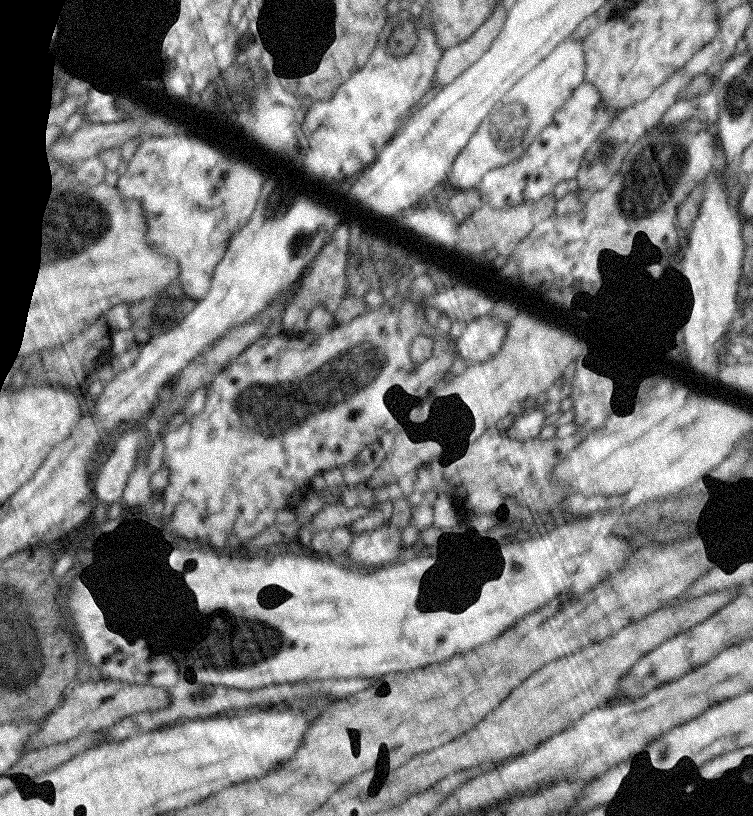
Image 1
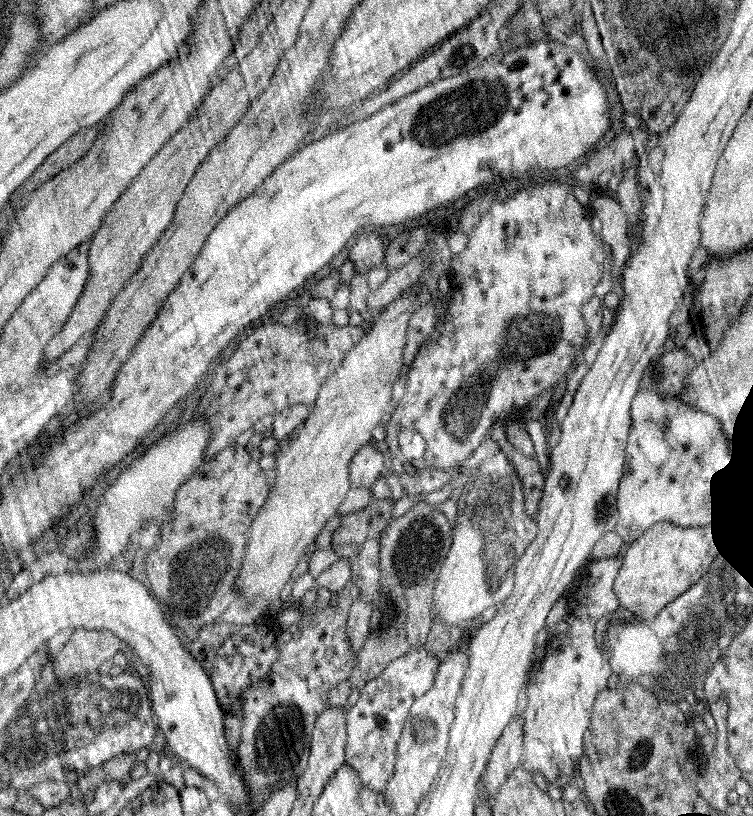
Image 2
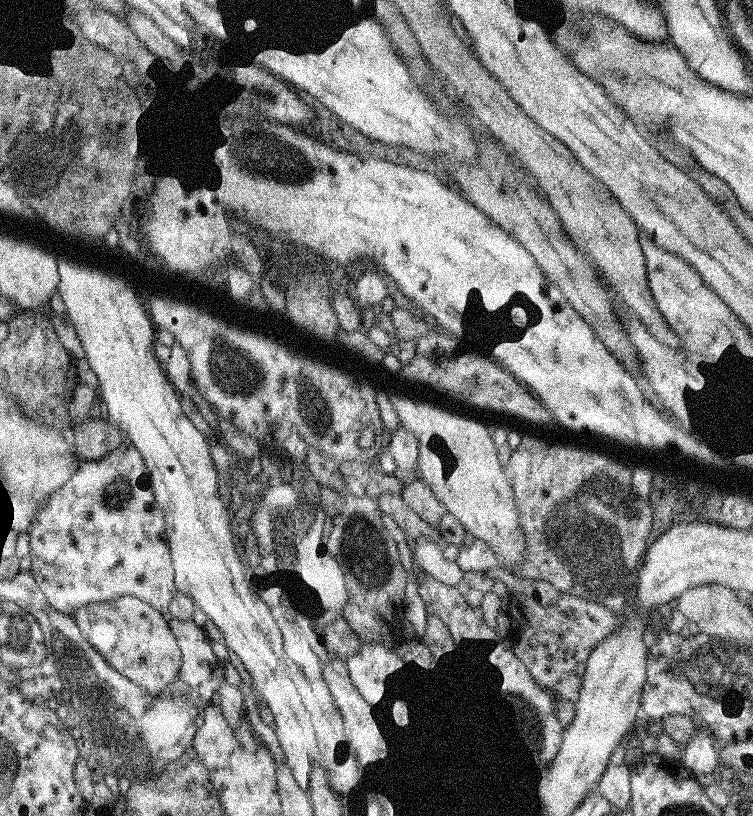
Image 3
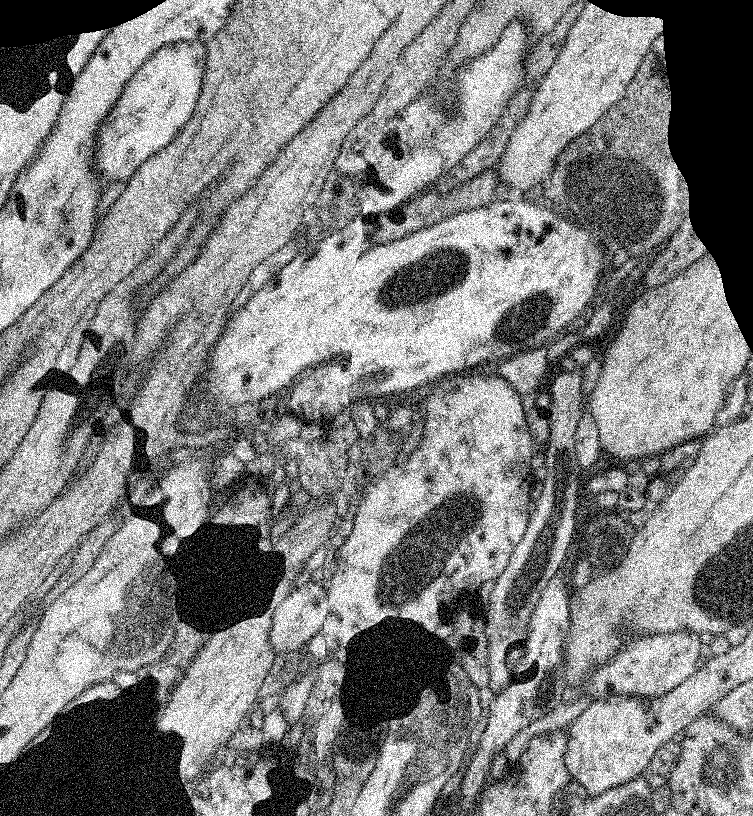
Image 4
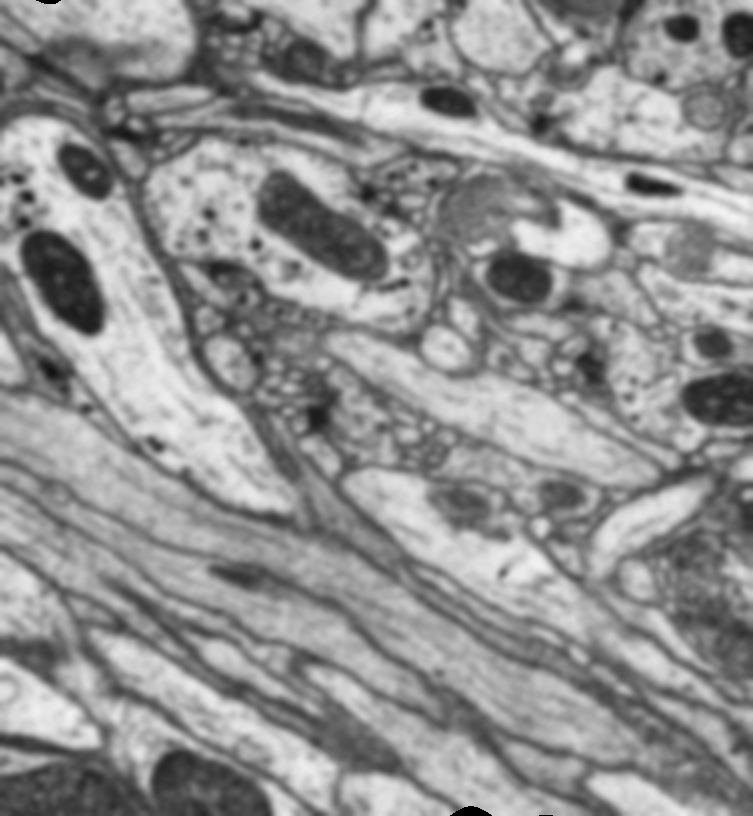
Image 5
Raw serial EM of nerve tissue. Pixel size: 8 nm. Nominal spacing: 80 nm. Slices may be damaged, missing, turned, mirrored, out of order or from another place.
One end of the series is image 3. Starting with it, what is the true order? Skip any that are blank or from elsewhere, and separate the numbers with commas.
3, 2, 1, 5, 4

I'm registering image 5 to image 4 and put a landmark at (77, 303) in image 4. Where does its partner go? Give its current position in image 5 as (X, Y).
(175, 616)

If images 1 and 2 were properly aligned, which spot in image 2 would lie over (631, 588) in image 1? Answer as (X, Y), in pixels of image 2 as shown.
(111, 363)

